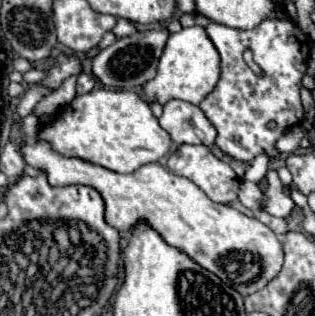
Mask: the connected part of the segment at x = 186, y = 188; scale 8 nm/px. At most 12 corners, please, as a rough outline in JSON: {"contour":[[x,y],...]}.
{"contour":[[21,143],[49,185],[89,185],[105,221],[145,221],[243,297],[283,265],[259,219],[159,163],[121,175]]}

